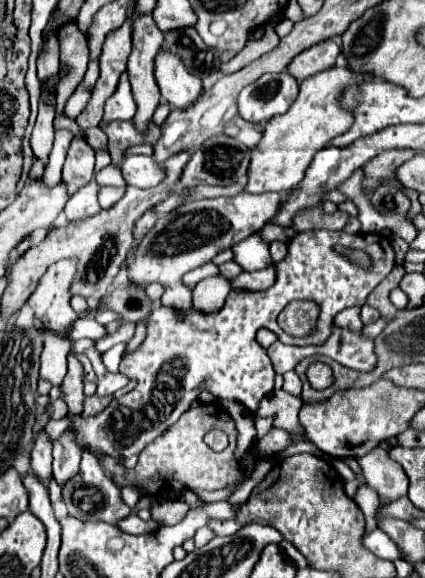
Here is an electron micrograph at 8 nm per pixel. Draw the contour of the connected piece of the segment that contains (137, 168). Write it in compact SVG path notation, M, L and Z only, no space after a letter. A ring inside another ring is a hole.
M129 156L121 162L121 174L127 186L135 188L153 188L159 184L161 176L165 176L159 162L151 156Z

